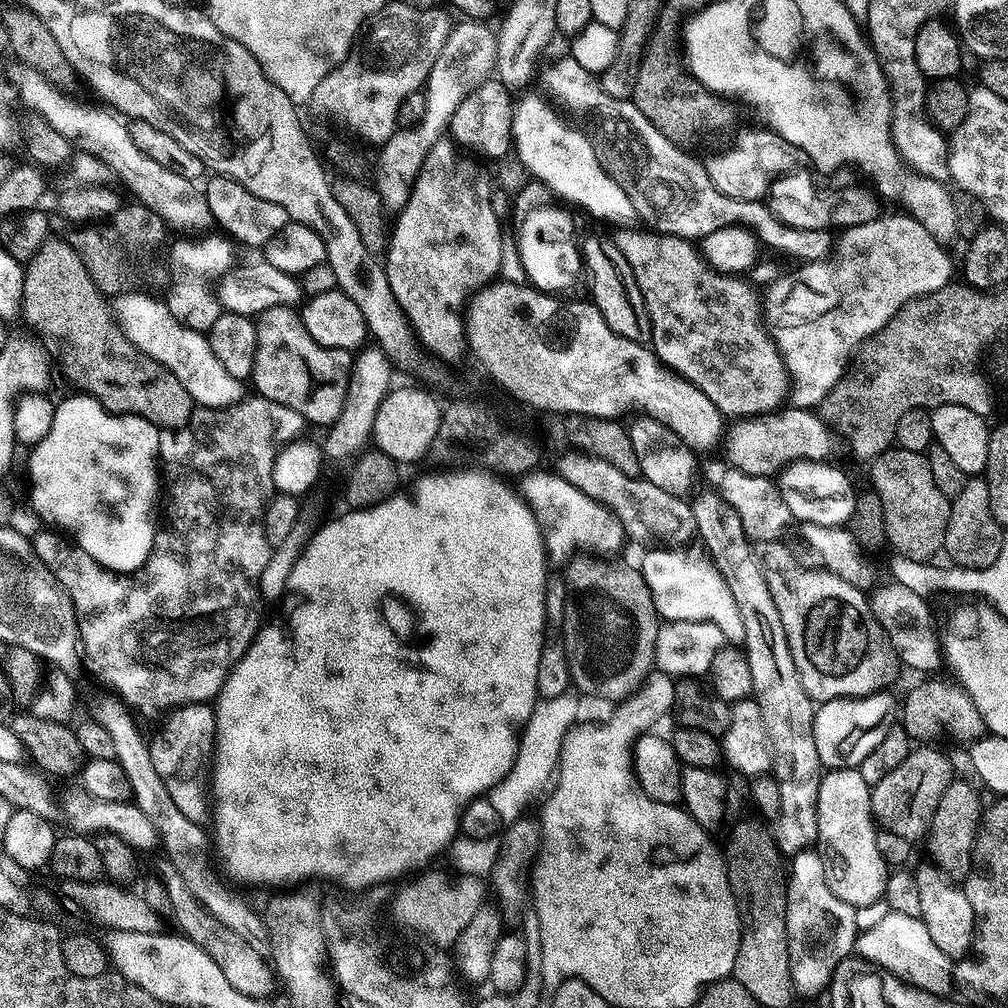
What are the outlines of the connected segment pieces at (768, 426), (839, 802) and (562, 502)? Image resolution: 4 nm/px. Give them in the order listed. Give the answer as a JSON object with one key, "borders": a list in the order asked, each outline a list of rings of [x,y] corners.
{"borders":[[[[788,406],[773,414],[742,418],[733,424],[736,425],[733,428],[731,425],[726,436],[727,463],[751,476],[772,478],[793,464],[827,461],[832,452],[832,429],[824,423],[823,416],[807,408]]],[[[829,768],[821,775],[816,803],[816,844],[822,862],[825,864],[826,883],[846,903],[857,910],[879,901],[886,890],[889,866],[878,854],[876,834],[878,825],[872,818],[872,789],[862,778],[859,768]]],[[[540,471],[527,473],[519,481],[518,491],[536,515],[540,533],[544,536],[544,547],[553,565],[567,565],[577,554],[584,553],[596,558],[608,558],[611,552],[618,551],[626,543],[624,527],[609,508],[594,502],[594,498],[586,498],[582,490],[570,486],[570,482],[556,475],[555,471]]]]}

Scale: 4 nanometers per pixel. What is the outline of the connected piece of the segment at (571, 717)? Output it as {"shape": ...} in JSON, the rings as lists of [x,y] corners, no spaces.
{"shape":[[[572,694],[549,700],[537,699],[528,721],[520,730],[515,756],[508,773],[492,787],[491,792],[486,796],[487,800],[493,804],[496,815],[501,821],[511,822],[519,819],[525,813],[523,810],[528,799],[535,792],[545,791],[544,783],[547,780],[549,783],[557,771],[564,735],[568,733],[570,725],[577,719],[575,716],[576,700]]]}

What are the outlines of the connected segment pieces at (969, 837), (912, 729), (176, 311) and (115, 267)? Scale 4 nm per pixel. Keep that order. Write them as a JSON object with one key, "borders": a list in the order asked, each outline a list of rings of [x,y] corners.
{"borders":[[[[953,778],[946,786],[944,793],[938,798],[938,806],[928,824],[926,841],[931,863],[938,865],[953,880],[960,882],[972,869],[972,851],[976,845],[976,833],[980,831],[982,803],[976,793],[975,783],[967,784],[964,780]]],[[[924,678],[921,684],[916,684],[908,692],[908,697],[902,700],[902,707],[898,712],[898,720],[903,728],[908,732],[909,737],[922,742],[932,742],[932,739],[939,734],[940,728],[948,736],[953,736],[956,740],[965,740],[971,742],[979,740],[981,736],[985,735],[986,729],[984,726],[984,719],[982,714],[978,714],[978,706],[974,706],[974,702],[970,698],[970,694],[961,688],[959,683],[948,680],[932,680],[936,678]]],[[[219,235],[200,236],[197,240],[180,240],[172,248],[172,285],[168,288],[166,303],[170,314],[174,314],[174,318],[178,318],[182,326],[195,332],[207,333],[214,326],[214,322],[218,322],[222,309],[214,282],[232,272],[236,264],[237,249],[233,241],[227,235]]],[[[132,202],[126,208],[117,207],[106,222],[99,226],[76,226],[71,230],[73,232],[66,236],[68,244],[80,255],[100,291],[109,298],[119,298],[145,287],[143,284],[152,276],[156,255],[170,233],[169,225],[157,212],[138,202]]]]}

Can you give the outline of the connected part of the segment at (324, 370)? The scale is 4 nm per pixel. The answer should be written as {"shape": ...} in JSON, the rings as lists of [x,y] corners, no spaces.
{"shape":[[[289,306],[286,308],[271,308],[266,312],[260,313],[256,320],[256,333],[258,334],[258,346],[256,347],[256,358],[254,360],[254,370],[250,377],[250,384],[252,384],[259,395],[270,398],[274,402],[278,402],[282,406],[286,406],[290,410],[294,410],[298,414],[302,414],[302,418],[309,424],[324,424],[323,426],[330,426],[338,418],[338,414],[342,410],[342,402],[346,398],[346,386],[348,379],[352,373],[352,362],[354,359],[353,353],[347,348],[327,348],[318,342],[314,342],[314,338],[310,338],[310,334],[306,334],[306,328],[302,322],[299,311],[295,307]]]}

